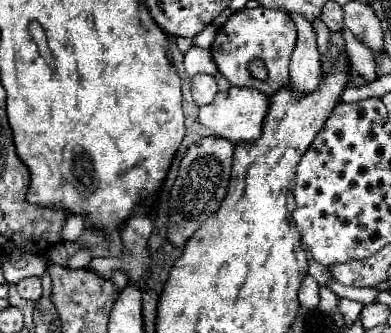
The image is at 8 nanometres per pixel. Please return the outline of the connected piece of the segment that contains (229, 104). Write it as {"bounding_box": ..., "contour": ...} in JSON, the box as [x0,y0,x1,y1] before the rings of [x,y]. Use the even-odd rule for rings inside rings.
{"bounding_box":[200,87,268,143],"contour":[[[230,87],[230,91],[218,93],[212,103],[200,107],[200,123],[208,127],[214,135],[224,137],[232,143],[240,143],[240,141],[250,143],[260,137],[266,111],[268,111],[268,97],[264,93],[244,87]]]}

